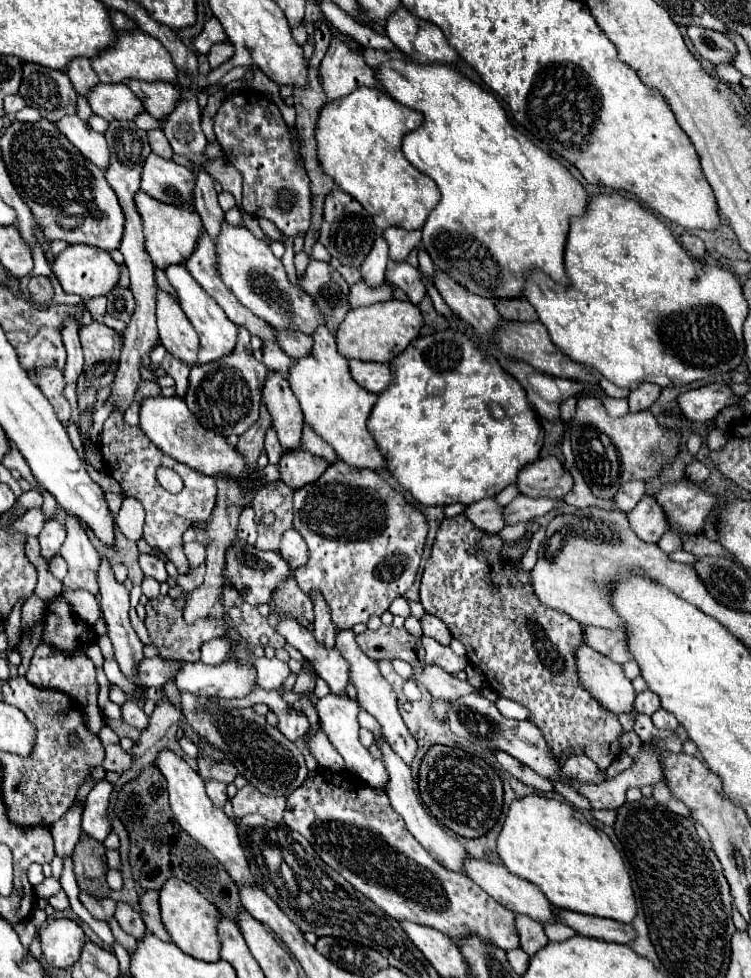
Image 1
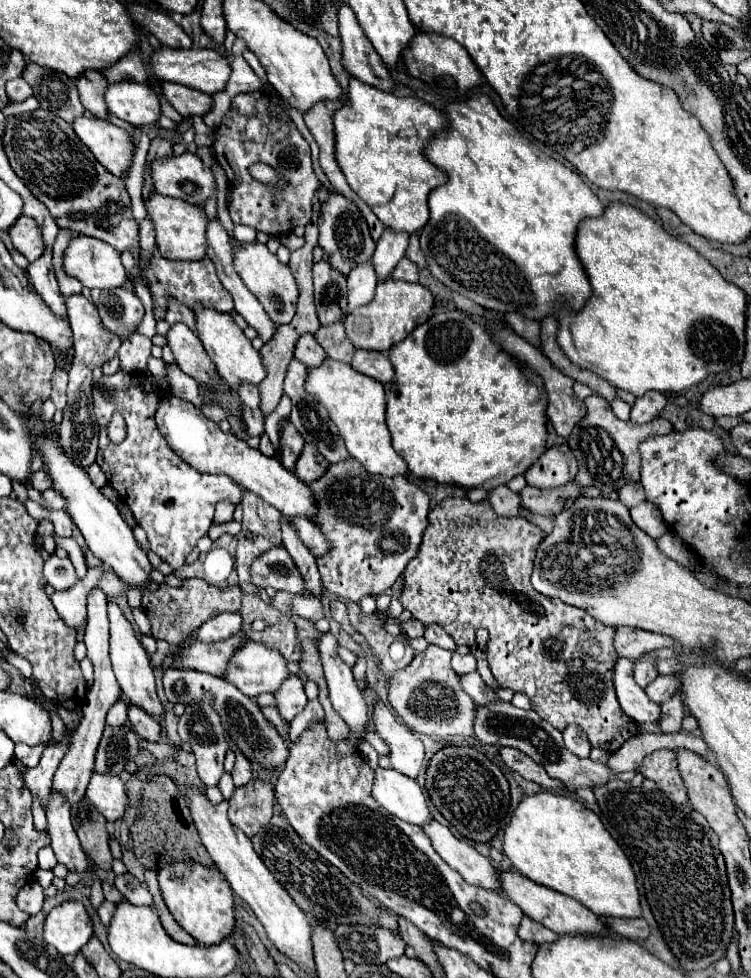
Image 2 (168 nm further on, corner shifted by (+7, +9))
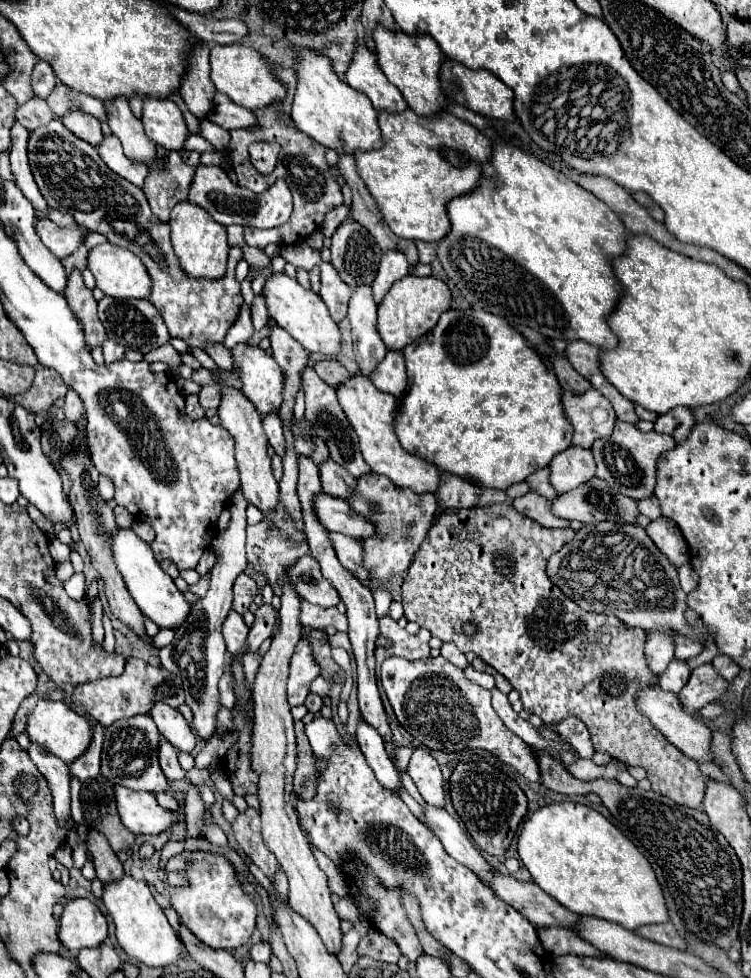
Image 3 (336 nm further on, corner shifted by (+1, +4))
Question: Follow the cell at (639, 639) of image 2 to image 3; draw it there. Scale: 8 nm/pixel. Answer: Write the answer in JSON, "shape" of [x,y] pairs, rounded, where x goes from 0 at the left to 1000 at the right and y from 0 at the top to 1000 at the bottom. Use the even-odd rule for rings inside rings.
{"shape":[[[907,649],[899,651],[899,672],[901,674],[917,674],[917,672],[925,672],[928,668],[933,668],[933,660],[928,660],[928,655],[917,655],[915,651],[907,651]]]}

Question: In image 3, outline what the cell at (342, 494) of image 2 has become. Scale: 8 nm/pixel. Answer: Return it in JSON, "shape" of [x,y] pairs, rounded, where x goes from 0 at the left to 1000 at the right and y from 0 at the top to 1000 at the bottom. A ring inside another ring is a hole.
{"shape":[[[489,484],[486,488],[475,490],[470,504],[459,508],[459,512],[478,529],[486,529],[499,537],[499,545],[481,553],[483,555],[481,580],[491,586],[491,594],[483,596],[491,600],[502,600],[526,588],[542,586],[553,565],[558,563],[561,555],[569,549],[569,543],[582,522],[577,504],[550,504],[547,500],[531,500],[529,504],[529,496],[523,496],[523,492],[518,492],[515,488]]]}

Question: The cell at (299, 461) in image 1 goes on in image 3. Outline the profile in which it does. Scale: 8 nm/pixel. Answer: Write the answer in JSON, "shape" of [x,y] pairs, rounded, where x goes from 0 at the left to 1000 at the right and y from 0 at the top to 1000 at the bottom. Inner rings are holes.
{"shape":[[[435,469],[425,475],[425,486],[430,502],[443,508],[462,508],[470,502],[473,488],[459,484],[459,480],[454,480],[454,475],[449,475],[443,469]]]}

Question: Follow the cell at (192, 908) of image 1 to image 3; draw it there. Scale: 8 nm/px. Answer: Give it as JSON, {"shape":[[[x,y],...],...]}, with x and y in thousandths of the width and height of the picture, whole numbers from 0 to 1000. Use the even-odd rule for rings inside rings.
{"shape":[[[246,870],[244,874],[225,878],[220,889],[220,907],[225,907],[228,925],[238,934],[241,944],[246,944],[252,952],[257,952],[260,958],[265,958],[265,962],[284,970],[302,972],[310,972],[332,962],[332,958],[340,952],[342,929],[334,917],[324,911],[318,899],[313,897],[310,884],[300,876],[281,874],[273,870]]]}

